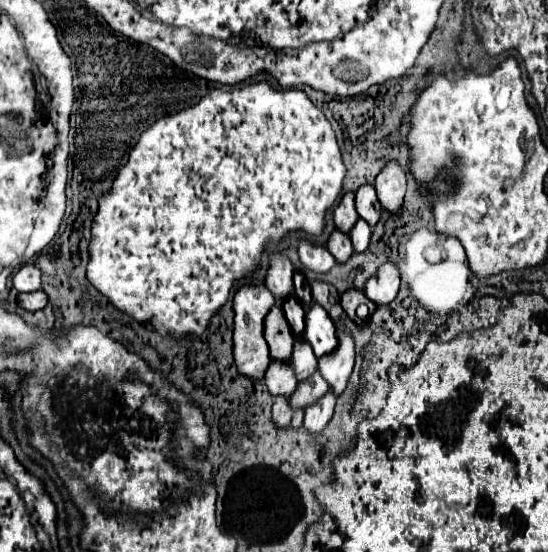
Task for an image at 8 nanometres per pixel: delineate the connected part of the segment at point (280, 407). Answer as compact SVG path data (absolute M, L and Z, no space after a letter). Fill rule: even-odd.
M275 399L273 403L273 423L281 429L297 429L303 425L303 411L299 409L291 409L291 405L287 401L279 401Z

